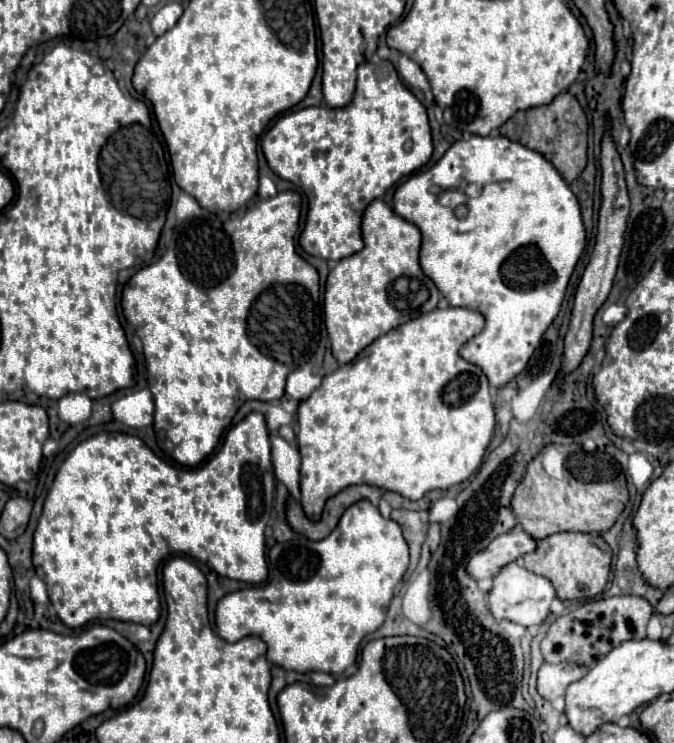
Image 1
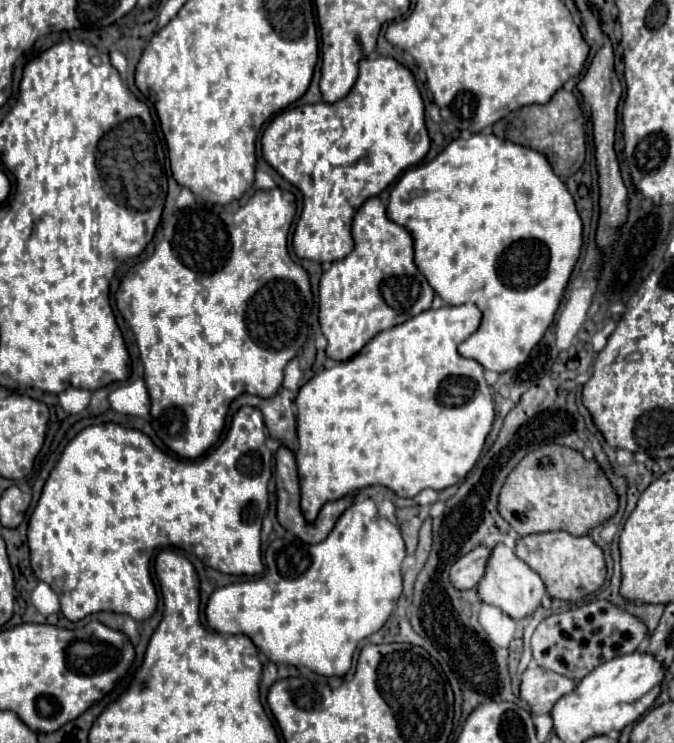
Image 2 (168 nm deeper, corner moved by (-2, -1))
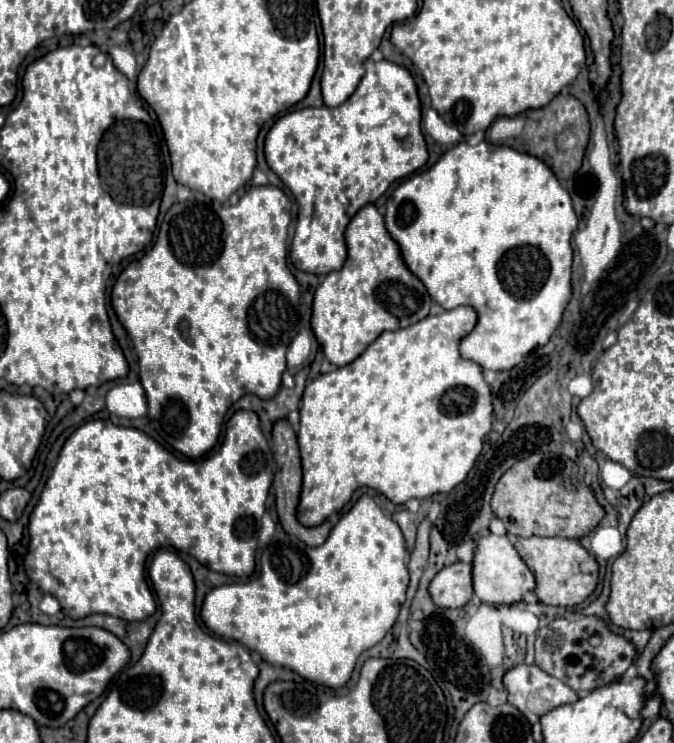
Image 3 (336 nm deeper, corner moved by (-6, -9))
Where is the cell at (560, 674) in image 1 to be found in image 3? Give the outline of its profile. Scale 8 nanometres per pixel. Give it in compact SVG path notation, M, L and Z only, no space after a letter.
M518 665L504 675L508 703L518 707L530 723L538 723L552 709L578 701L578 695L562 681L536 665Z

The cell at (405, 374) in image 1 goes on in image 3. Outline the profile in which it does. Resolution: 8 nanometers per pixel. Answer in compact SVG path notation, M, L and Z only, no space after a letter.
M456 307L450 311L444 311L436 317L428 315L426 319L398 329L398 331L388 331L382 333L368 349L350 365L340 367L332 373L318 375L312 383L306 385L304 397L302 397L302 409L300 409L300 431L298 431L298 443L300 443L300 455L302 455L302 469L304 469L304 483L302 483L302 495L300 495L300 505L298 505L298 521L306 527L316 527L324 519L328 519L334 511L340 511L352 497L352 493L360 487L370 487L386 495L392 503L402 505L408 499L426 499L436 493L450 493L458 483L466 479L470 469L474 467L480 451L484 437L492 429L492 401L490 401L490 387L482 377L482 367L476 365L474 361L466 361L458 353L458 345L462 337L466 337L478 321L478 315L472 307Z

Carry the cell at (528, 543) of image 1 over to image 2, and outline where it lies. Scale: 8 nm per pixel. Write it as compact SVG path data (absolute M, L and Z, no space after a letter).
M478 545L468 555L460 557L450 567L450 583L456 589L472 589L482 579L482 573L486 569L486 557L490 557L490 549Z

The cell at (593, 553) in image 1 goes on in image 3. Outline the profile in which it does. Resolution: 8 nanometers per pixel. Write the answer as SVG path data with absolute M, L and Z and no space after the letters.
M528 537L516 541L516 551L536 575L534 595L546 605L574 607L584 603L598 585L598 563L596 559L580 545L578 539L560 539L560 537Z

